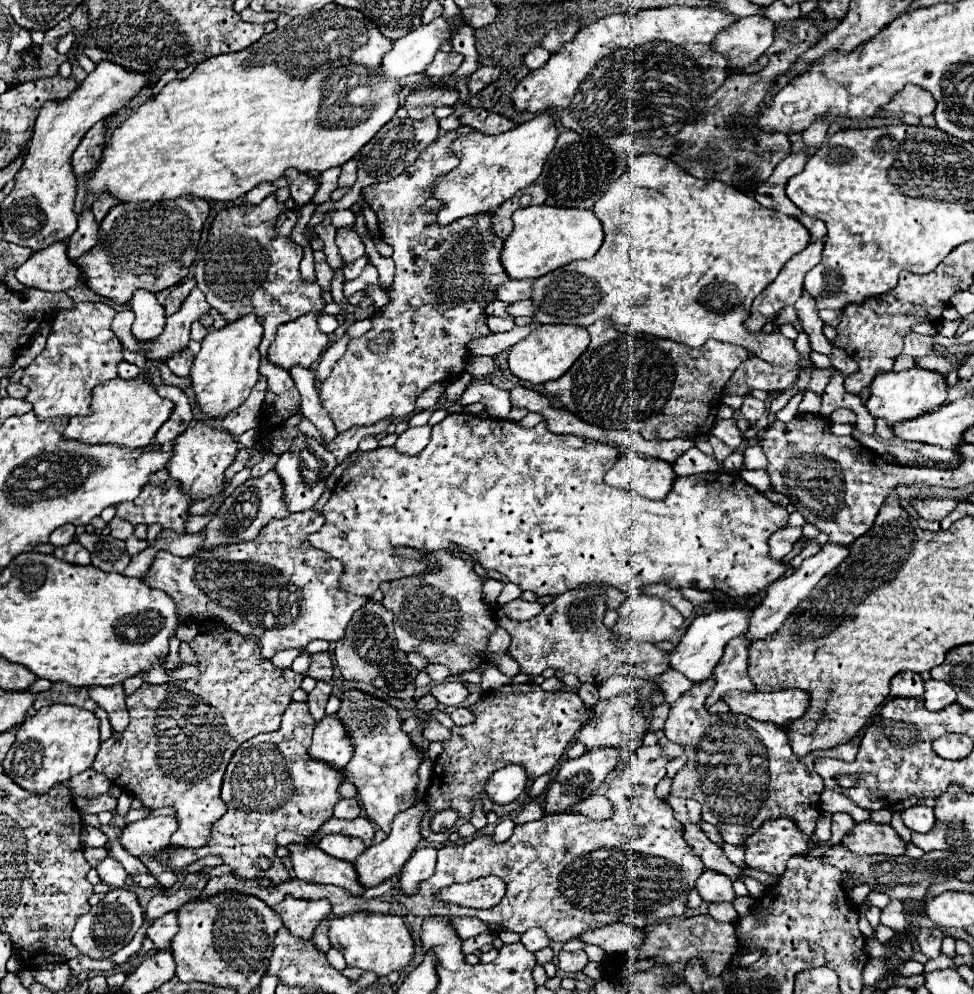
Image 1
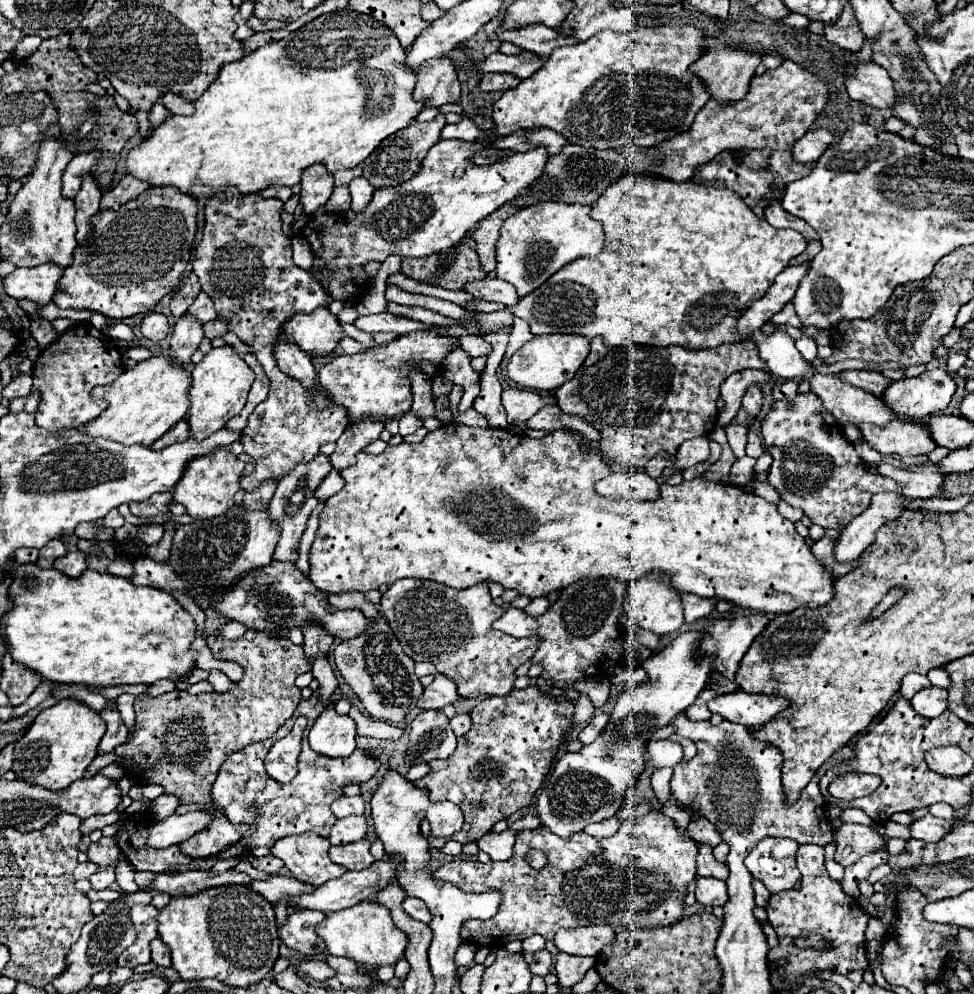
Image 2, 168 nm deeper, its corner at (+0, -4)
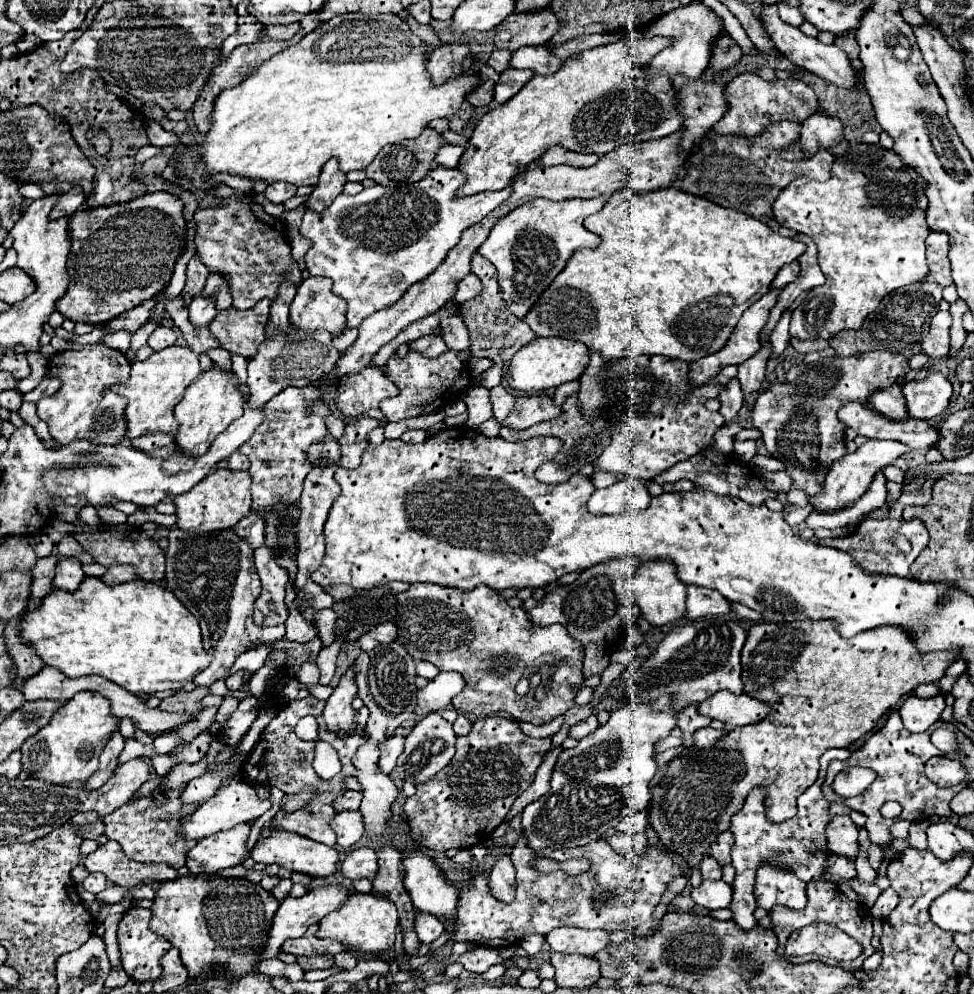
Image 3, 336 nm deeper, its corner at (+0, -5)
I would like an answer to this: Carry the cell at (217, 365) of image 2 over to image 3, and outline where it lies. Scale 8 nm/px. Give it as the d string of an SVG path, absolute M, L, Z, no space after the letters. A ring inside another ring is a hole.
M218 367L204 371L202 377L186 389L184 399L174 409L174 417L180 425L180 429L174 437L176 449L180 449L188 457L204 455L210 449L214 437L218 433L222 433L232 421L242 417L242 411L244 411L242 405L244 403L242 403L234 373L222 373Z

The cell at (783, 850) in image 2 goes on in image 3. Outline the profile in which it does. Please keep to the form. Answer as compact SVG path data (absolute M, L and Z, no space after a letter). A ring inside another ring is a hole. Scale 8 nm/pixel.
M760 865L754 895L758 907L766 909L768 913L776 905L796 911L806 907L806 883L800 881L792 871L776 869L772 865Z

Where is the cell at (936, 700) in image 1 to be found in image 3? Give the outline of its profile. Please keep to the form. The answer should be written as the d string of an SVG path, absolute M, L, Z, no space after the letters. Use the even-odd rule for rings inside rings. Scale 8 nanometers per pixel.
M936 695L932 699L908 697L900 707L900 717L904 721L904 727L910 733L922 733L940 719L940 713L944 711L944 707L946 703L942 695Z

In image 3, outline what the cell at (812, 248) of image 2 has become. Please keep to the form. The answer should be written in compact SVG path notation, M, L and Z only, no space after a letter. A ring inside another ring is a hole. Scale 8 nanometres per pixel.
M794 261L794 263L786 265L784 269L780 269L780 273L776 275L776 279L772 281L772 289L784 289L788 283L792 283L798 277L798 271L800 271L798 261Z

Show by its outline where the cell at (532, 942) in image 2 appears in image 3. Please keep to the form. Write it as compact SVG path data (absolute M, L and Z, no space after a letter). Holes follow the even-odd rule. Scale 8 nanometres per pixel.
M538 933L528 935L528 937L524 937L524 939L520 941L520 947L522 947L522 949L526 949L530 957L532 957L532 955L536 955L536 953L542 949L542 945L544 945L544 937L542 937L542 935L538 935Z

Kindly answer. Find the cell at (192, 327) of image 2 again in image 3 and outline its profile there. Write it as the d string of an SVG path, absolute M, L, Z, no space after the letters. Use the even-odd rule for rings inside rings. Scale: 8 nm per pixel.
M198 293L192 299L188 309L190 309L194 325L208 325L216 317L216 313L218 313L216 303L212 301L212 297L204 297L204 293Z

